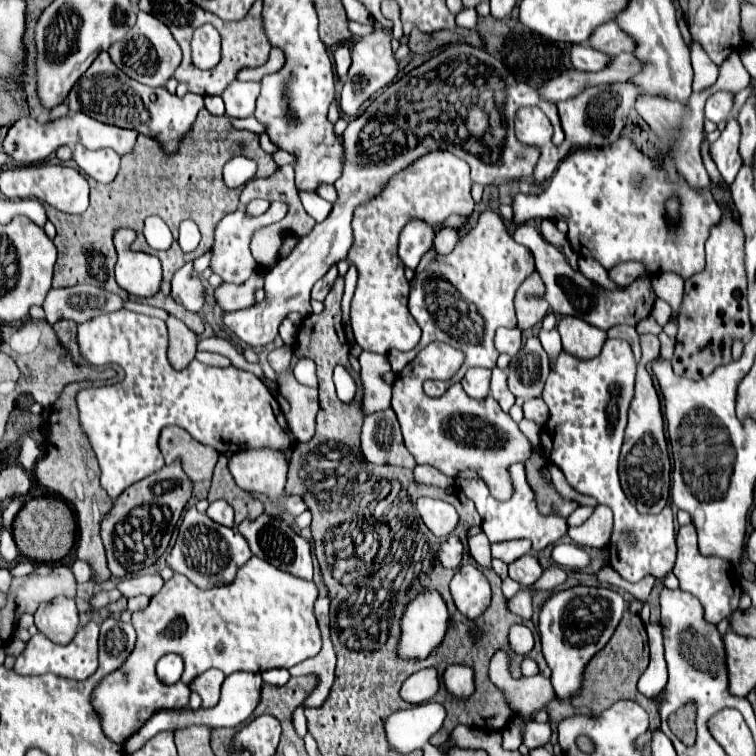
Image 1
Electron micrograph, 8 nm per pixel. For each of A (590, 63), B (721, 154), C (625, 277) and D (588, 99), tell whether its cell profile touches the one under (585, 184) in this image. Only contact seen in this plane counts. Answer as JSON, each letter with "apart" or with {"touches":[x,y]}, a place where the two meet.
{"A":"apart","B":"apart","C":{"touches":[633,260]},"D":{"touches":[579,148]}}

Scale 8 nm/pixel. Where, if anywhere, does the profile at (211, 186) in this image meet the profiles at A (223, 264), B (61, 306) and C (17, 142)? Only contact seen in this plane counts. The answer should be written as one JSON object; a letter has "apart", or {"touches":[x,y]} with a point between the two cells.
{"A":{"touches":[217,225]},"B":{"touches":[92,285]},"C":{"touches":[132,148]}}

